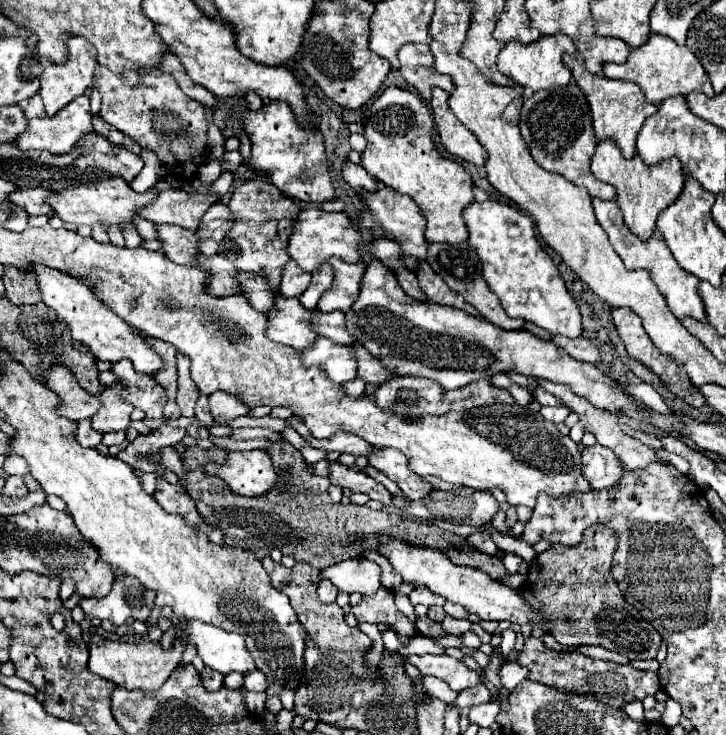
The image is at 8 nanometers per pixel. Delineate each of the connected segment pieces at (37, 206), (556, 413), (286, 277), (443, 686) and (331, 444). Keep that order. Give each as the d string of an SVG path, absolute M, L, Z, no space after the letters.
M45 187L18 188L9 195L9 200L25 209L29 215L49 215L53 211L49 205L51 195L53 191L47 191Z
M559 405L559 407L541 407L541 413L557 425L557 423L563 423L571 411L565 405Z
M289 261L283 269L279 293L283 297L299 297L309 287L309 283L311 283L311 273L303 271L299 265Z
M423 677L421 679L421 689L427 697L441 699L445 703L451 703L457 697L457 693L451 687L447 687L447 683L443 683L441 679L435 679L435 677Z
M337 431L335 435L331 435L331 439L309 439L309 445L317 449L325 449L325 451L351 453L355 457L359 455L369 457L373 453L373 447L365 439L359 439L357 435L351 435L345 431Z

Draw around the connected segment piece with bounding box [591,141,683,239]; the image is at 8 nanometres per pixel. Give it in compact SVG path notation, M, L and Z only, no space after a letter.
M611 141L597 145L591 157L591 171L597 179L617 189L617 205L623 213L625 225L631 229L631 233L639 235L639 239L651 237L659 213L667 205L671 205L683 189L683 167L679 167L679 159L665 159L663 163L657 163L657 167L647 167L643 159L639 159L639 155L625 159L619 147L615 147L615 143Z

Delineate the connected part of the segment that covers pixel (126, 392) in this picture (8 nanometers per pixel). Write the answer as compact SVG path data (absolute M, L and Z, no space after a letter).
M119 361L113 365L113 373L121 379L121 397L127 399L127 403L131 403L133 407L139 407L147 413L145 417L145 425L151 431L157 431L163 423L165 417L163 407L167 403L167 395L163 391L163 387L159 383L155 383L153 377L149 375L139 375L137 371L133 371L133 365L129 361Z

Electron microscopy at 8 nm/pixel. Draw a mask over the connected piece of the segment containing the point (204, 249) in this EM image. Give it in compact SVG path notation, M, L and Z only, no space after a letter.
M217 203L209 207L209 211L203 215L203 223L197 231L199 235L199 249L205 257L211 257L217 253L221 241L225 239L227 231L231 229L233 215L225 203Z

